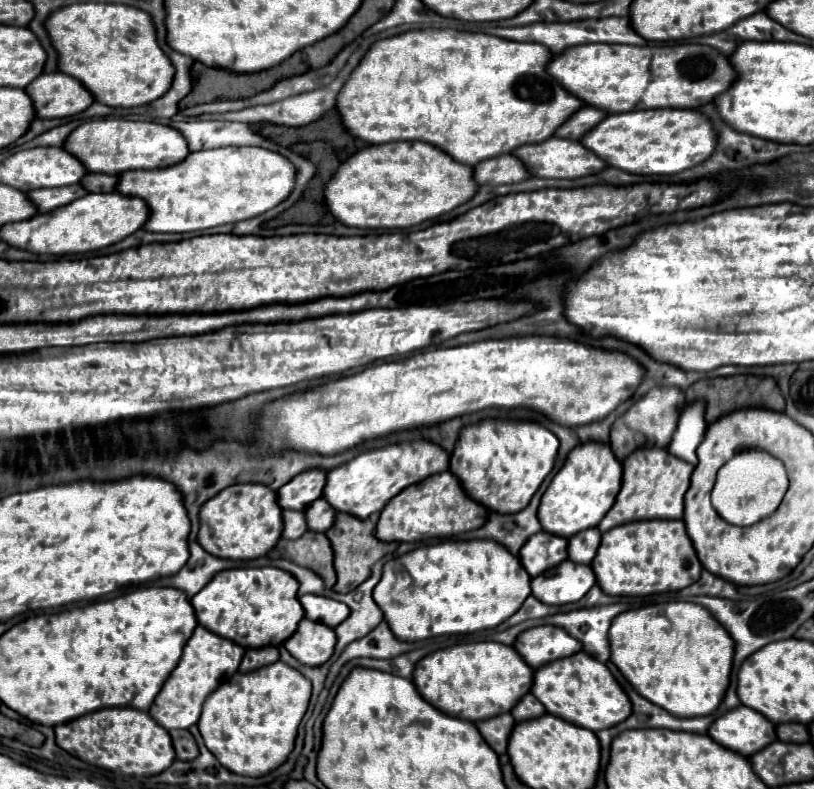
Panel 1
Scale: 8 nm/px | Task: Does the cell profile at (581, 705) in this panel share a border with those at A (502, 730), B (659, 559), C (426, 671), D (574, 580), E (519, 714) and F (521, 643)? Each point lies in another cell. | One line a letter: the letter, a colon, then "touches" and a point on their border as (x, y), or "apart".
A: apart
B: apart
C: touches (532, 680)
D: apart
E: touches (538, 701)
F: touches (557, 659)

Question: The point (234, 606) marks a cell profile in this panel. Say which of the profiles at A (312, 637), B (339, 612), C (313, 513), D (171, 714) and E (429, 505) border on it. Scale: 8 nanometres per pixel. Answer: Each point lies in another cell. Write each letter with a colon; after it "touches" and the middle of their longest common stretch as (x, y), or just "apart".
A: touches (292, 632)
B: touches (301, 605)
C: apart
D: touches (221, 636)
E: apart

